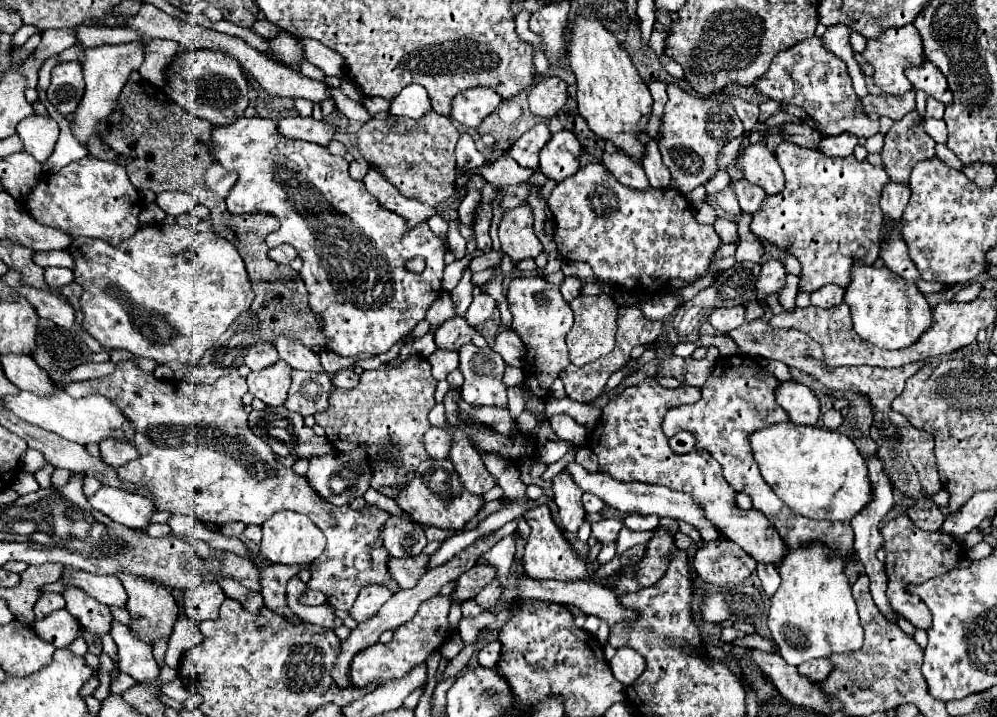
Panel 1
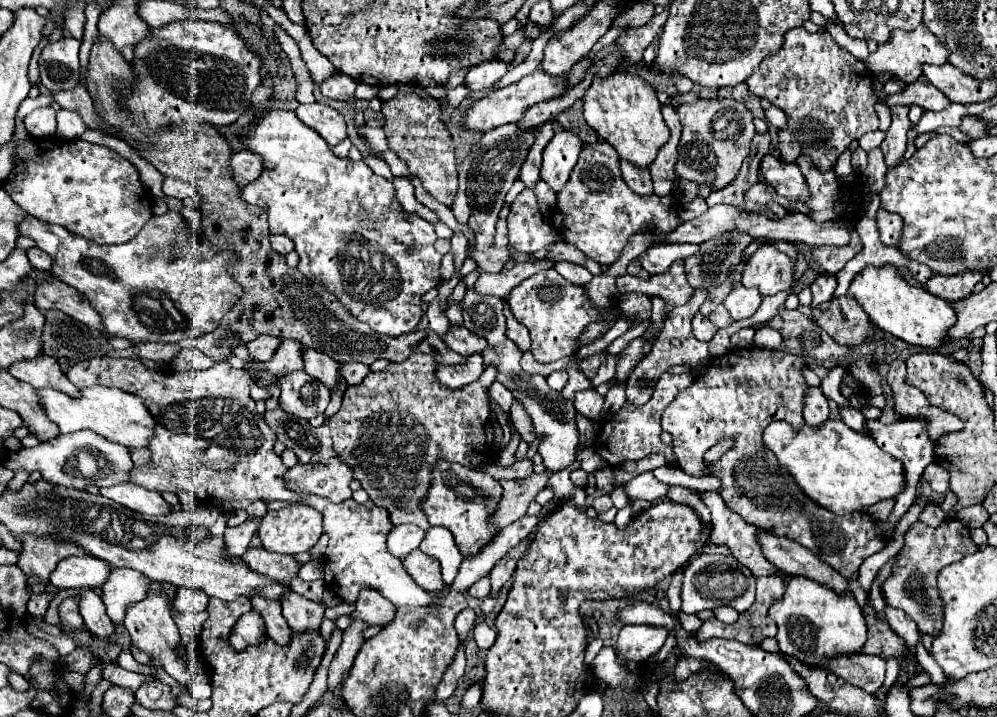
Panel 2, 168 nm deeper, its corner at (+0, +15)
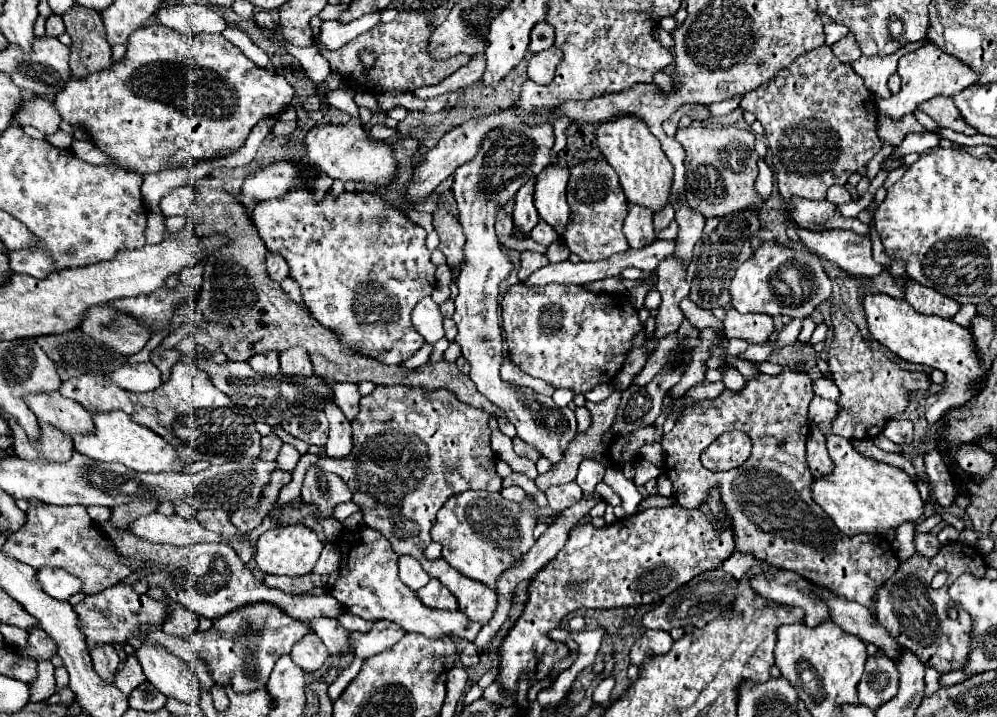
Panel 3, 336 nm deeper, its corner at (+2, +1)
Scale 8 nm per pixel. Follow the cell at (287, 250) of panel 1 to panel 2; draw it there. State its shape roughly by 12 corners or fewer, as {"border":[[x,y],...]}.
{"border":[[270,236],[276,252],[286,256],[294,250],[294,242],[288,236]]}

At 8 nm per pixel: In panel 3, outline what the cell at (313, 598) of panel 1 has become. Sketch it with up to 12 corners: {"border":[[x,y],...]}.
{"border":[[314,618],[312,632],[330,656],[354,652],[350,632],[334,618]]}

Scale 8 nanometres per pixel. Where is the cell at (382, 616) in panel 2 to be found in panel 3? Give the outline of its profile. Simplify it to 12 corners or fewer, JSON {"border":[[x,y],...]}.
{"border":[[376,620],[352,632],[356,656],[366,660],[392,648],[404,630]]}

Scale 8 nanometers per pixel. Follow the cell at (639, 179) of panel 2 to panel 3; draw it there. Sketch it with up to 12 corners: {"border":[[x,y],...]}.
{"border":[[632,206],[624,220],[630,248],[656,240],[652,212]]}

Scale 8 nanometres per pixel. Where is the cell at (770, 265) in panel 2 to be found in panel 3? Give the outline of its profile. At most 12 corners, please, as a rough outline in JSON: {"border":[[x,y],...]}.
{"border":[[764,242],[736,268],[740,314],[808,318],[832,294],[816,254]]}

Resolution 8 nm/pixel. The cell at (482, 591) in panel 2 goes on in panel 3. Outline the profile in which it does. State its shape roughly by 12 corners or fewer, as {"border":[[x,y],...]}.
{"border":[[376,386],[352,454],[321,458],[396,554],[488,624],[484,584],[428,560],[436,514],[498,492],[488,414]]}

